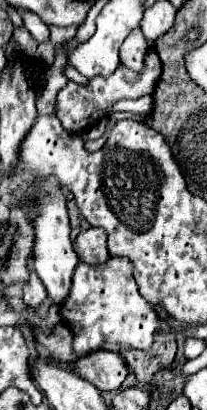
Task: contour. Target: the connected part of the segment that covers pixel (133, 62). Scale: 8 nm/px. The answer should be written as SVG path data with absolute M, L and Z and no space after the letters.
M136 28L130 32L130 36L124 40L120 48L120 60L124 66L128 66L134 72L140 72L144 68L144 56L148 52L148 42L142 36L142 30Z

